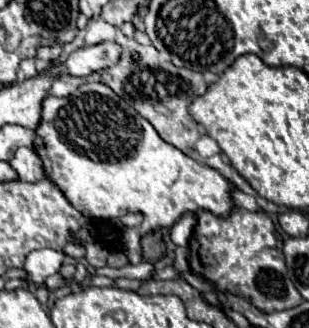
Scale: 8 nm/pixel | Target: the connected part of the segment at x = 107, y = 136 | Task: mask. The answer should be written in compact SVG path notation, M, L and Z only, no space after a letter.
M83 83L63 99L45 97L41 103L41 123L35 131L35 151L43 161L47 179L51 179L67 197L67 201L85 217L99 221L117 219L133 211L141 211L145 215L139 229L129 231L125 237L123 253L129 257L131 265L143 261L141 237L155 229L161 229L163 225L175 225L185 211L205 209L215 215L227 215L233 207L233 185L225 177L221 177L207 165L199 165L195 159L163 141L153 125L105 83Z

